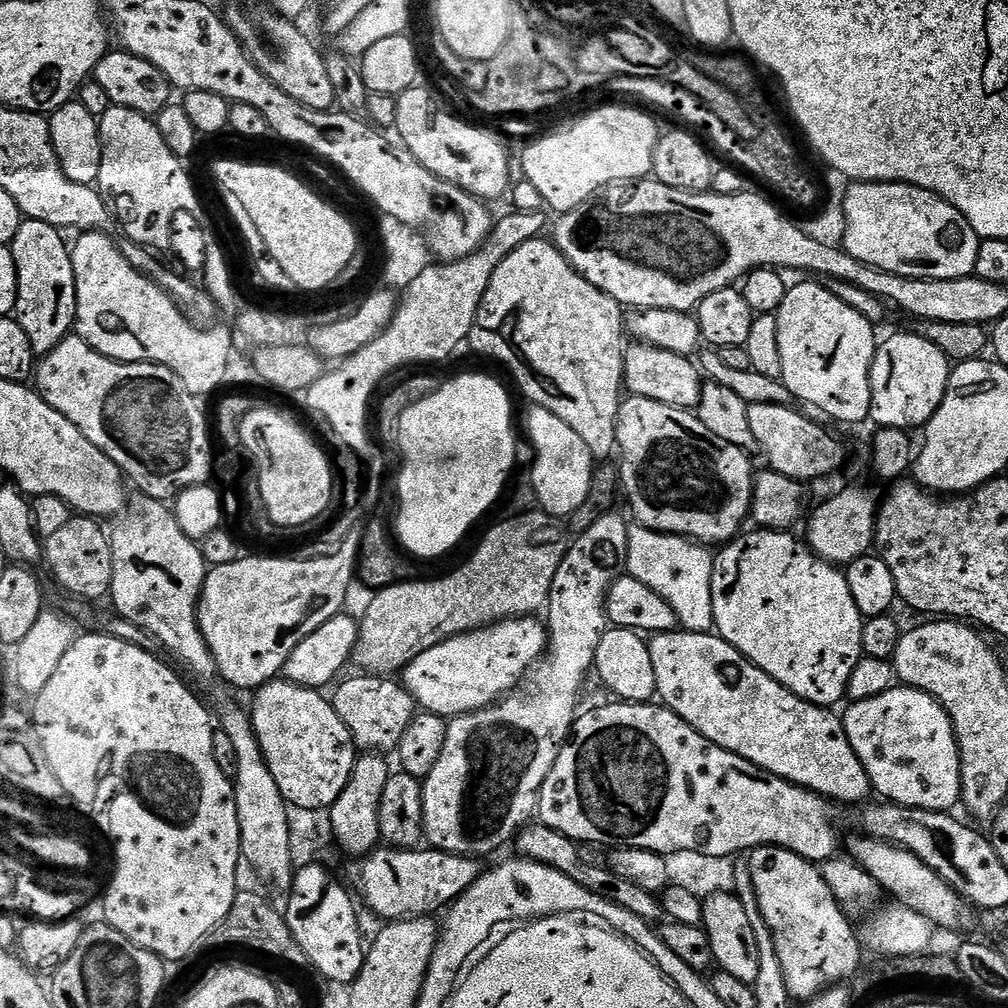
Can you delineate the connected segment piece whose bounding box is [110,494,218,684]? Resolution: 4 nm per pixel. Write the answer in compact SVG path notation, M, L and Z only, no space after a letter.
M136 494L133 500L131 497L113 524L116 525L110 528L110 539L114 558L114 578L110 601L112 600L113 606L116 607L115 615L148 633L157 645L161 644L169 652L167 655L173 661L181 660L202 683L208 684L212 679L215 681L218 673L214 656L206 646L196 618L196 608L200 604L200 592L204 588L206 575L206 565L199 543L191 540L182 530L182 526L178 526L175 511L165 501L155 500L143 494Z

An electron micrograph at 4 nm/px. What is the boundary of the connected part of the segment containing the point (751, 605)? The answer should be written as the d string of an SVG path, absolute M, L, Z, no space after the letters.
M753 531L737 535L715 553L712 561L715 631L750 663L786 686L786 690L819 708L831 709L836 706L832 704L845 699L850 674L864 655L862 630L866 618L854 606L844 572L816 555L801 537L799 540L792 536L791 531Z

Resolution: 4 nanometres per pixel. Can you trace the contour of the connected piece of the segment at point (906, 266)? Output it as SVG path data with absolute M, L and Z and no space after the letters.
M856 182L844 196L844 213L846 232L842 247L866 266L874 266L878 270L906 278L927 280L962 280L975 273L981 239L966 222L966 218L962 218L959 210L935 192L913 184Z

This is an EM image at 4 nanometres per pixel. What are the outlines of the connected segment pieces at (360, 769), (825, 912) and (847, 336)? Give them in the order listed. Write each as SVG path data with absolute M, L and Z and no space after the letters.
M377 753L359 755L346 789L342 790L342 794L328 809L333 841L336 840L346 853L356 856L355 858L367 855L381 841L378 810L380 809L382 791L392 775L392 770L388 768L385 760L387 760L385 757Z
M753 848L750 853L750 871L754 894L758 898L762 918L766 926L770 926L774 950L778 950L778 962L782 964L782 974L786 974L789 992L801 992L804 998L818 996L825 988L839 985L844 979L847 981L861 967L862 944L857 929L856 932L852 929L847 916L849 913L834 898L830 886L826 886L823 871L813 861L803 860L785 848Z
M812 282L816 284L795 284L789 287L786 298L782 302L782 306L775 312L775 318L778 322L778 350L782 354L782 374L780 379L784 385L788 387L789 397L801 400L801 405L809 404L812 408L817 408L820 412L825 412L832 420L841 420L844 424L860 424L865 419L866 421L872 414L872 363L876 357L876 349L878 347L878 339L876 340L877 330L874 324L863 317L856 309L851 309L846 303L840 301L824 288L823 283Z

